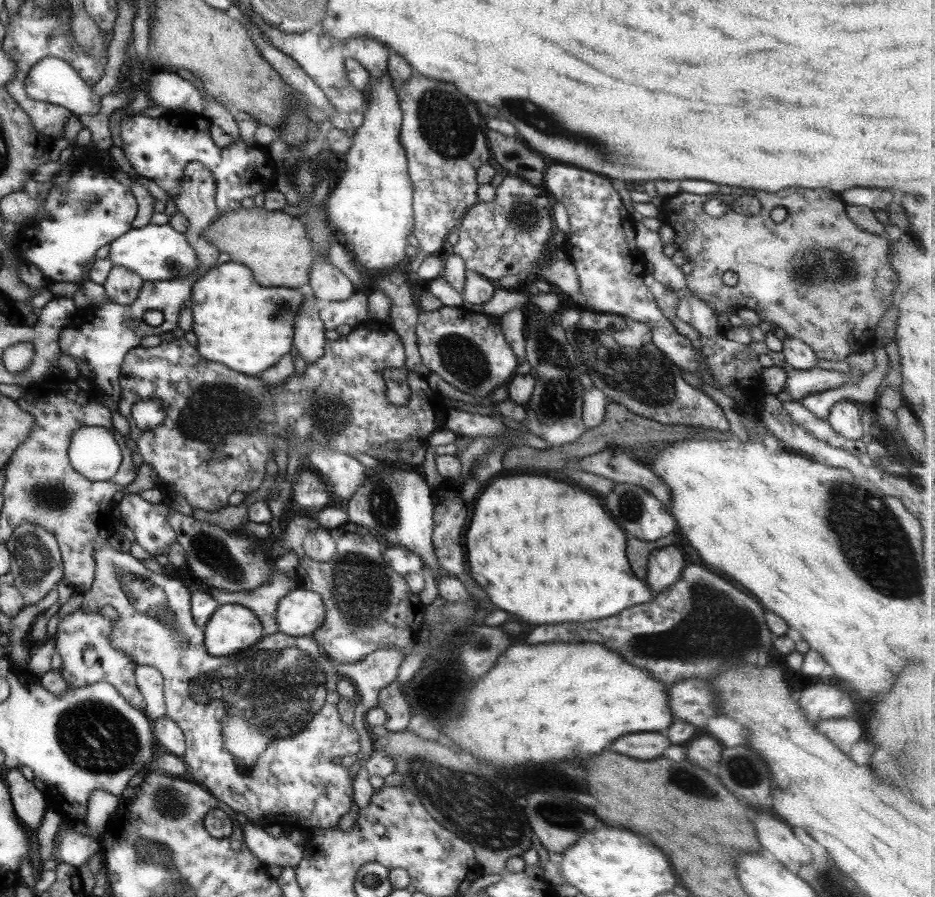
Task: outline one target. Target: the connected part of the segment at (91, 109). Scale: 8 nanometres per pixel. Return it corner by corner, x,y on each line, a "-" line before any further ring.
56,56
40,58
29,70
25,92
29,98
41,104
62,107
76,116
102,116
99,97
91,93
91,88
78,76
78,71

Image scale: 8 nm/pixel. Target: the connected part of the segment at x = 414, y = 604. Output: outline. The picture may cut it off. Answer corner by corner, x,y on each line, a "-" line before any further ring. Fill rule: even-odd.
304,513
293,516
288,524
282,528
283,544
281,544
281,548
283,550
271,548
271,552
286,552
286,550
293,549
297,558
294,577
296,588
315,592
320,596
326,610
325,619
323,625
317,628
317,631
313,631
311,637
314,638
321,652
325,652
325,656
329,660
341,664
353,664
377,649
394,648
405,655
414,654
421,625
424,624
422,619
424,605
420,603
417,595
409,591
404,578
399,577
383,561
382,553
386,546
368,528
345,522
327,530
335,543
333,556
327,562
313,561
303,554
302,542
308,530
319,527
321,526
317,524
314,518

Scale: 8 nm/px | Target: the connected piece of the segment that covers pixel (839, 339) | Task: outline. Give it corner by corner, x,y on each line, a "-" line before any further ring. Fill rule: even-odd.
733,188
733,192
727,196
719,192
701,196
679,192
658,204
663,214
663,224
671,228
674,234
671,245
675,250
681,250
692,265
691,272
685,275
686,287
717,314
729,309
754,310
761,321
775,323
786,336
802,340
819,359
846,361
855,350
874,349
875,324
893,303
892,292
899,285
899,280
886,255
886,235
871,234
850,222
845,203
840,200
838,193
823,188
783,188
779,192
765,194
-
709,198
719,198
724,202
727,206
725,214
719,218
707,216
702,207
-
775,206
787,208
787,218
783,222
773,222
769,218
769,212
-
727,270
738,276
734,286
727,286
721,281
721,275

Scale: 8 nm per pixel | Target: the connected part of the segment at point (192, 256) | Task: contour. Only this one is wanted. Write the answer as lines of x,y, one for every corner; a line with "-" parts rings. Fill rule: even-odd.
167,224
130,229
112,240
109,248
107,257
114,265
124,266
148,281
175,281
178,277
189,276
198,265
197,253
184,233
172,230

